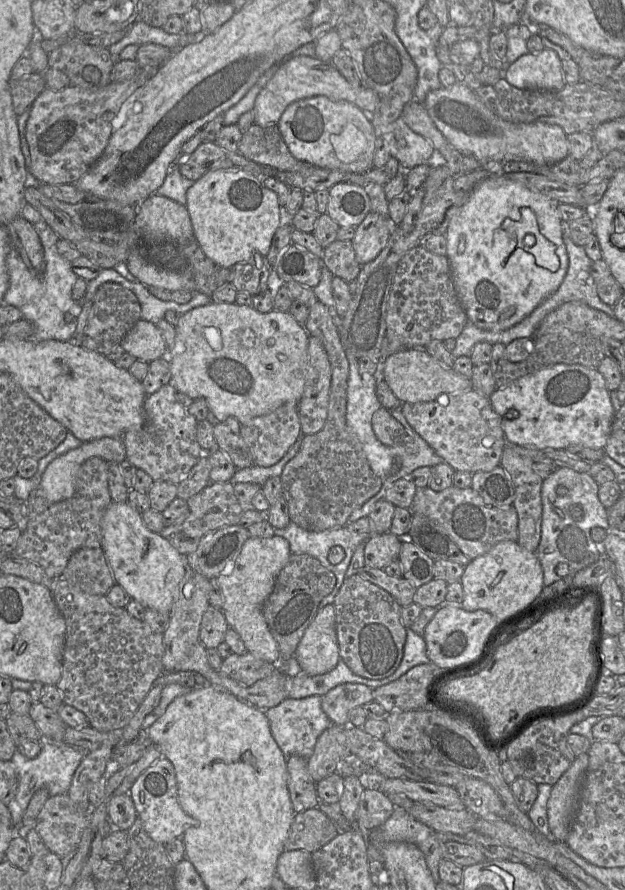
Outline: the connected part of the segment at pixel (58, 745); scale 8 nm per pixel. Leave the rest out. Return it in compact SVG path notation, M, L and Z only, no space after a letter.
M41 739L42 750L35 758L27 758L17 749L11 758L18 776L18 788L13 799L7 804L11 814L12 826L22 823L25 811L34 793L40 788L46 788L50 796L67 794L73 775L84 756L89 753L83 749L74 748L64 742Z

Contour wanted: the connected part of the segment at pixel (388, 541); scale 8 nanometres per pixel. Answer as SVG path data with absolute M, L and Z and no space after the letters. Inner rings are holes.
M391 532L371 536L364 550L365 566L384 569L399 559L402 540Z

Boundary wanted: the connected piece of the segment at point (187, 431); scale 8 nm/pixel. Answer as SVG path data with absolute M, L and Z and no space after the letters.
M164 385L143 403L144 423L141 427L131 427L122 435L126 448L126 459L137 469L144 470L154 481L180 483L198 462L204 451L197 439L198 421L178 401L176 389Z

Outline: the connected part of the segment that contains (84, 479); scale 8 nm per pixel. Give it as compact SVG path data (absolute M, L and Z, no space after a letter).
M97 456L87 459L78 471L75 493L71 498L52 503L43 496L41 488L37 487L31 491L27 500L28 525L10 556L27 559L42 567L50 577L60 578L75 551L102 547L102 518L112 502L108 486L108 462Z

